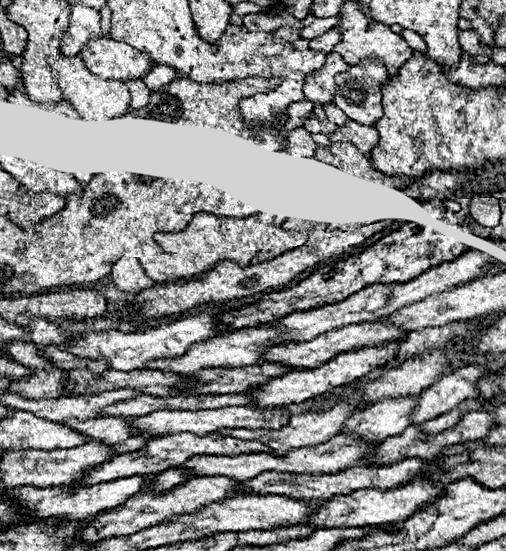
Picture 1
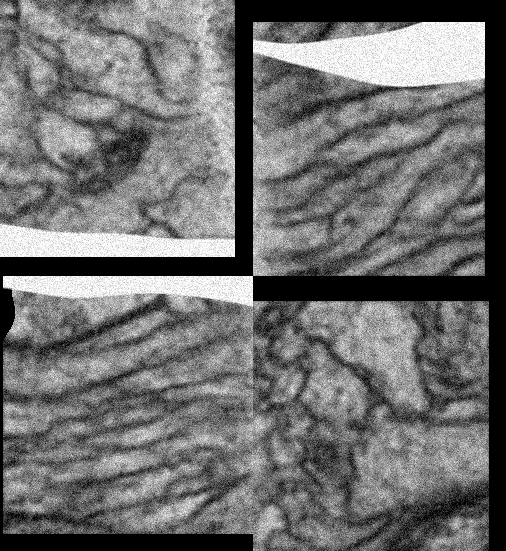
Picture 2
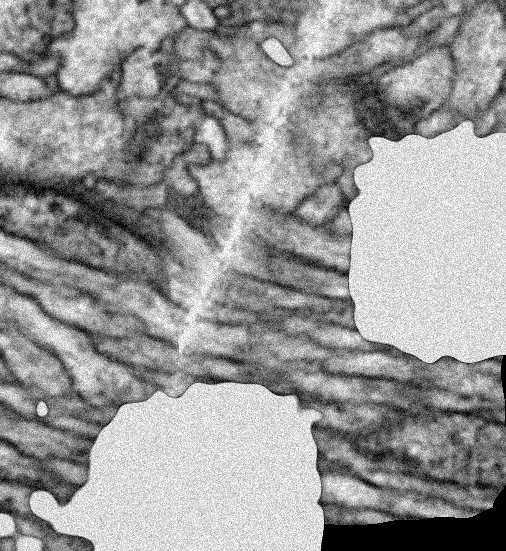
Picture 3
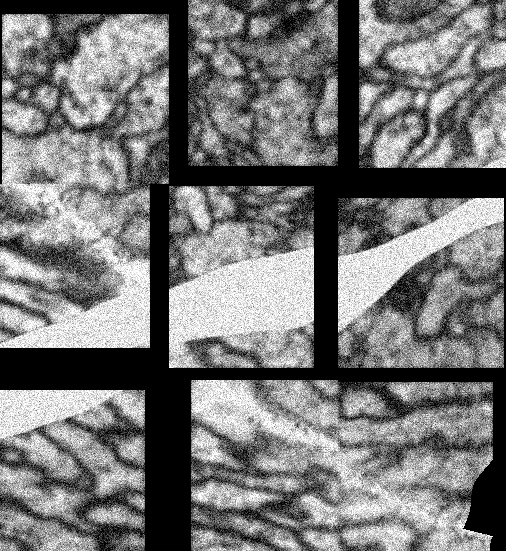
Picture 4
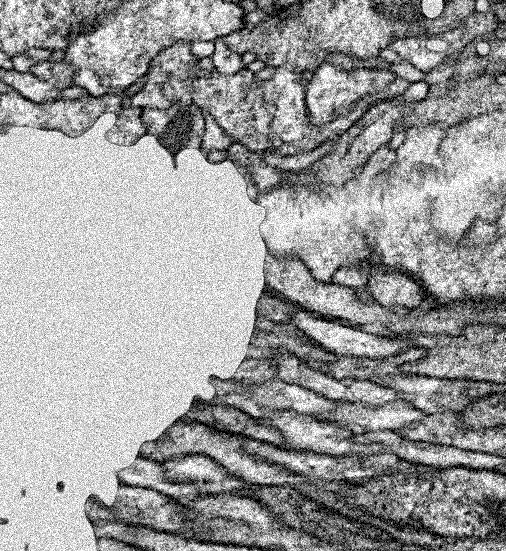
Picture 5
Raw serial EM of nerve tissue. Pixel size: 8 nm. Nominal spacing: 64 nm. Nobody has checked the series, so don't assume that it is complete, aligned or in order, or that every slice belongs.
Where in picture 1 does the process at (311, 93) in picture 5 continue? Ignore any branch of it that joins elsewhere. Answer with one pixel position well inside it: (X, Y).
(210, 15)

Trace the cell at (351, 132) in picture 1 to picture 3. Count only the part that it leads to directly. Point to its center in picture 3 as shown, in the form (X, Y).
(149, 172)

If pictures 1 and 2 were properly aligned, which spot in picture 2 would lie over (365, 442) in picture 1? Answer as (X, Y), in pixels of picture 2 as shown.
(405, 237)

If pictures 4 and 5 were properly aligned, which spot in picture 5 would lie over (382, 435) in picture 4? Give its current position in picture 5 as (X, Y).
(420, 326)

